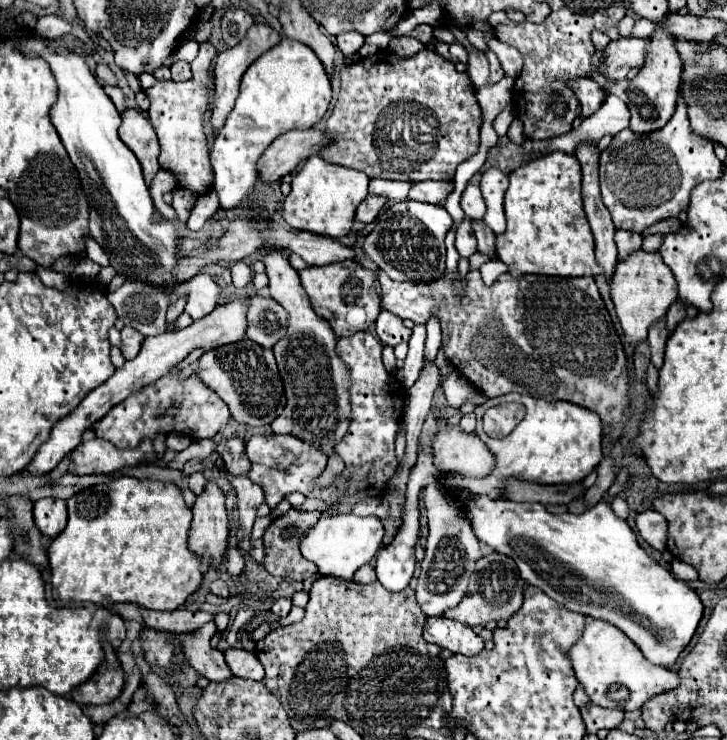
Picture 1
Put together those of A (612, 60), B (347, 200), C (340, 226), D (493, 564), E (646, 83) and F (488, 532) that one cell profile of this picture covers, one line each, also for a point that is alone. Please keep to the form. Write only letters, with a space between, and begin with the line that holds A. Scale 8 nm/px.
A
B C
D
E
F

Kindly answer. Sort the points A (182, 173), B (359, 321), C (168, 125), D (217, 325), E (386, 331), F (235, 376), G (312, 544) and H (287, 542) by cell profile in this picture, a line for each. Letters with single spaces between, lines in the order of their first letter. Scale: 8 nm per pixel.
A C
B
D
E
F
G
H

